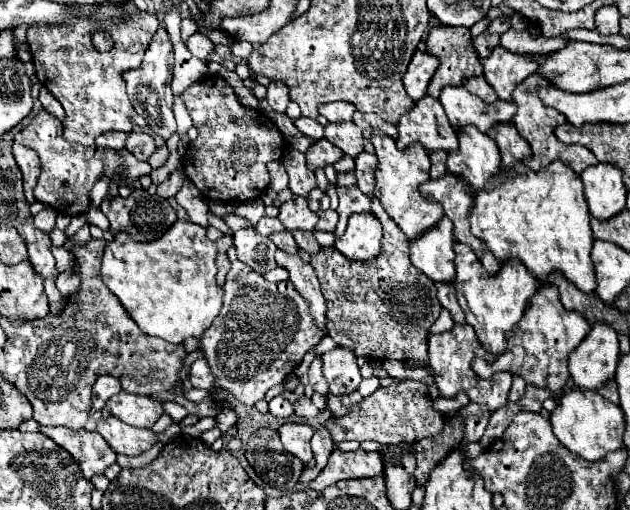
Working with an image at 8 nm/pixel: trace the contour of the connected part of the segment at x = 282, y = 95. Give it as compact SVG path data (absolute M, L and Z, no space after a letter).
M271 82L267 88L267 102L275 112L285 112L287 104L291 102L289 88L285 88L285 84L281 82Z

